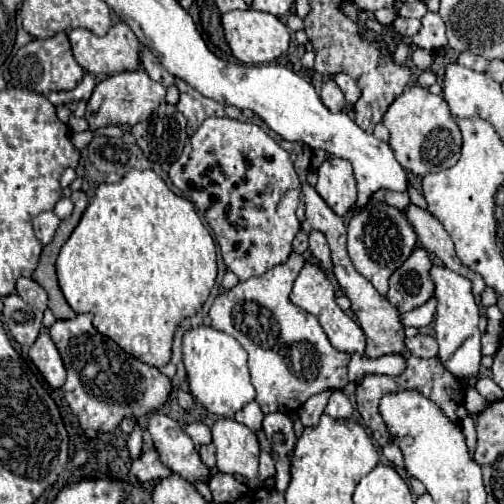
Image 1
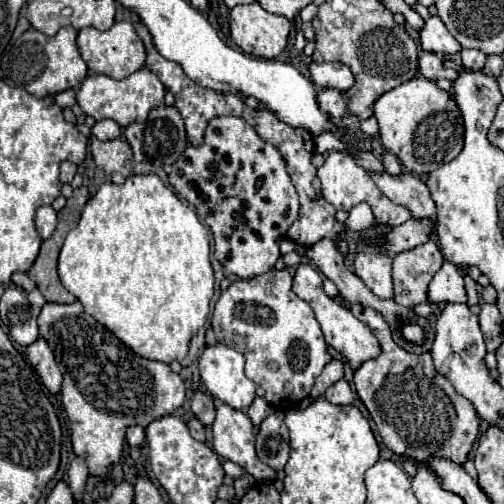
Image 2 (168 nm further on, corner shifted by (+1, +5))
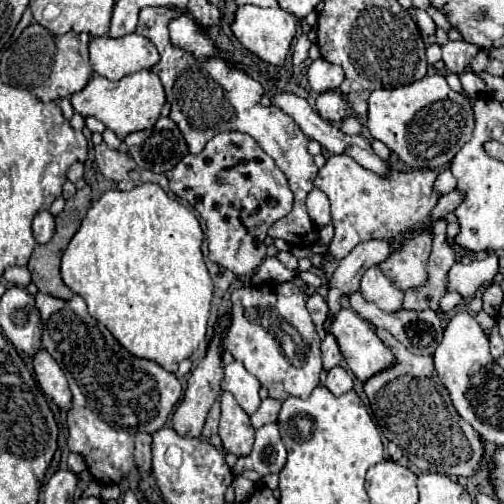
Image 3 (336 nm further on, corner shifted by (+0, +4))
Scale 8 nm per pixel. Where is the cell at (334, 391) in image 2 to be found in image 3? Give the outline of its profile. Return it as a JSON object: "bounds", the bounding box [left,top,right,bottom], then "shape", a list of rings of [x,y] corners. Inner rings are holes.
{"bounds":[325,367,353,395],"shape":[[[333,367],[333,371],[327,373],[325,387],[327,387],[333,395],[343,395],[343,393],[347,393],[347,391],[353,389],[353,377],[347,373],[347,369],[343,369],[343,367]]]}

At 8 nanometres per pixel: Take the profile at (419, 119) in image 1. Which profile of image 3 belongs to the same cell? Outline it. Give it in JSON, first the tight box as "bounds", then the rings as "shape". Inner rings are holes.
{"bounds":[369,73,473,169],"shape":[[[441,73],[425,75],[423,79],[399,89],[377,89],[369,97],[369,133],[373,139],[383,141],[413,169],[445,169],[457,151],[461,151],[461,147],[471,139],[473,123],[471,99],[463,93],[451,91]]]}

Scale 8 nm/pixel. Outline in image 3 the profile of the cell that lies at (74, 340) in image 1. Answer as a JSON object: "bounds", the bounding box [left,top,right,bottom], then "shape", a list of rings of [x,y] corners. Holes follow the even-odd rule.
{"bounds":[35,291,183,485],"shape":[[[39,291],[35,295],[35,307],[39,309],[43,319],[43,349],[65,371],[65,377],[73,393],[73,409],[67,413],[67,445],[71,451],[83,455],[87,469],[99,485],[119,483],[125,475],[129,475],[129,471],[135,465],[133,433],[155,433],[165,425],[173,405],[179,401],[183,393],[181,383],[173,373],[165,371],[161,365],[147,359],[139,359],[125,351],[105,327],[101,327],[91,315],[87,315],[87,305],[79,295],[73,295],[69,301],[63,301]]]}

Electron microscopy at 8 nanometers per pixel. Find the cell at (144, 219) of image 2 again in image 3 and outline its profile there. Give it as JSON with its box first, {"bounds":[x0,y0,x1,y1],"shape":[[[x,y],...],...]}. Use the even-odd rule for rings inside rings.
{"bounds":[61,183,213,373],"shape":[[[143,183],[143,185],[137,185],[133,191],[105,191],[101,195],[99,201],[95,201],[79,231],[75,233],[75,237],[71,239],[71,243],[67,245],[65,253],[63,253],[63,259],[61,259],[61,275],[63,275],[63,281],[65,285],[81,295],[87,303],[87,311],[93,319],[97,319],[99,323],[103,323],[111,333],[113,337],[131,353],[131,355],[137,355],[141,359],[151,359],[155,361],[157,365],[165,367],[167,371],[175,373],[177,371],[177,365],[187,359],[197,347],[199,343],[205,339],[205,331],[207,331],[207,319],[209,319],[209,307],[211,307],[211,293],[213,293],[213,281],[209,277],[209,271],[205,267],[205,261],[203,261],[203,253],[201,253],[201,241],[203,241],[203,231],[201,231],[201,225],[197,221],[197,217],[193,210],[183,207],[179,201],[167,197],[167,193],[155,185],[155,183]]]}

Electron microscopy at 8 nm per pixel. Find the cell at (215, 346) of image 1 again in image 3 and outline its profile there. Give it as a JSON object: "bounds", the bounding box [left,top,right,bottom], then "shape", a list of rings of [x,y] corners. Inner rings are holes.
{"bounds":[221,361,261,415],"shape":[[[233,361],[233,363],[225,365],[223,369],[225,369],[225,379],[223,379],[221,387],[235,395],[237,403],[241,405],[241,409],[247,415],[253,415],[261,405],[259,381],[239,361]]]}

